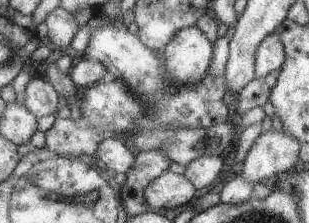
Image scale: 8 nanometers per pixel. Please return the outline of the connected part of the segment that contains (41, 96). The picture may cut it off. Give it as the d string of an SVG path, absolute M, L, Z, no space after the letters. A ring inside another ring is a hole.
M35 77L25 87L23 104L38 119L44 115L55 116L62 104L62 99L49 81Z

